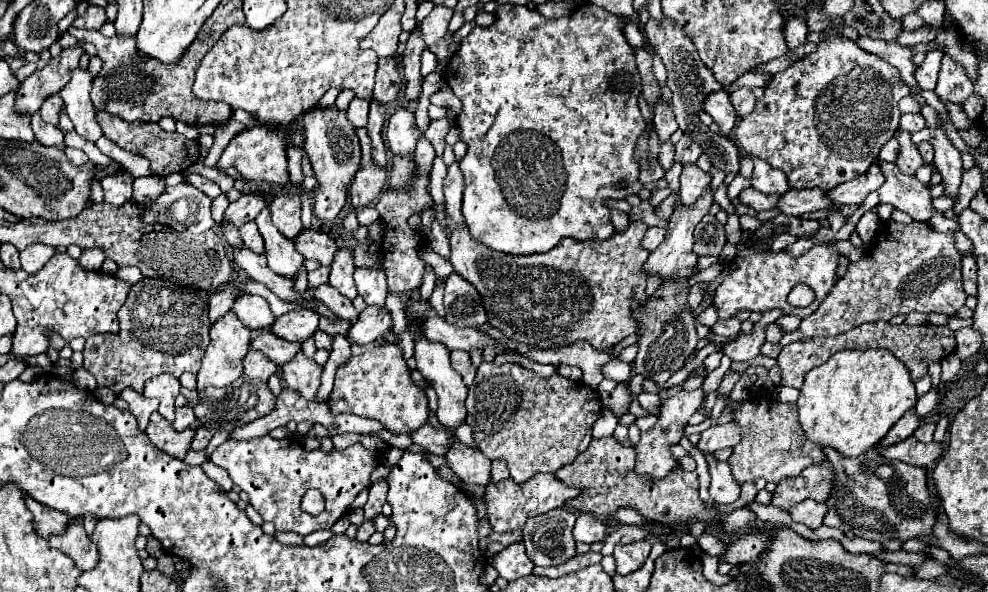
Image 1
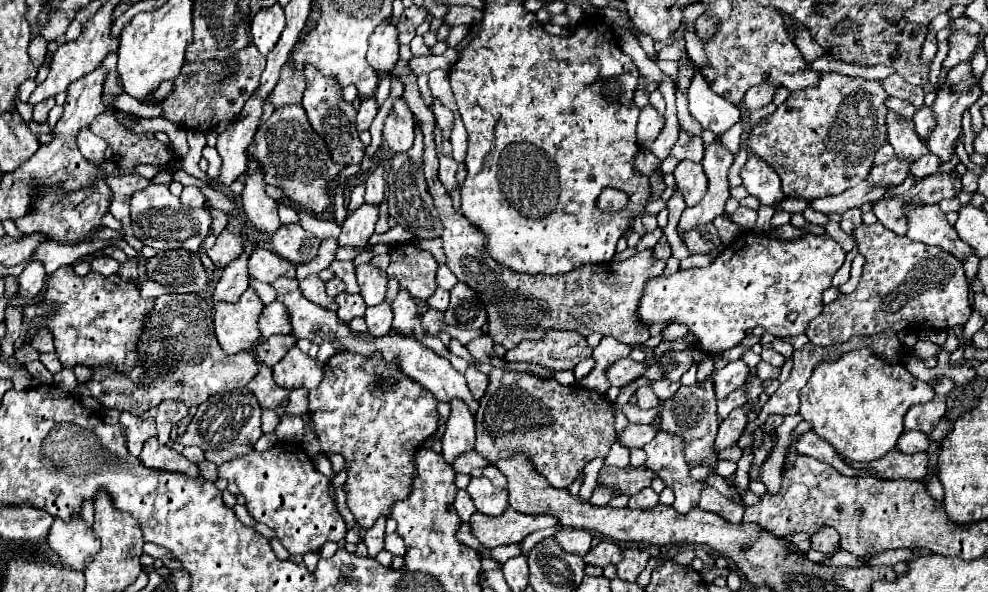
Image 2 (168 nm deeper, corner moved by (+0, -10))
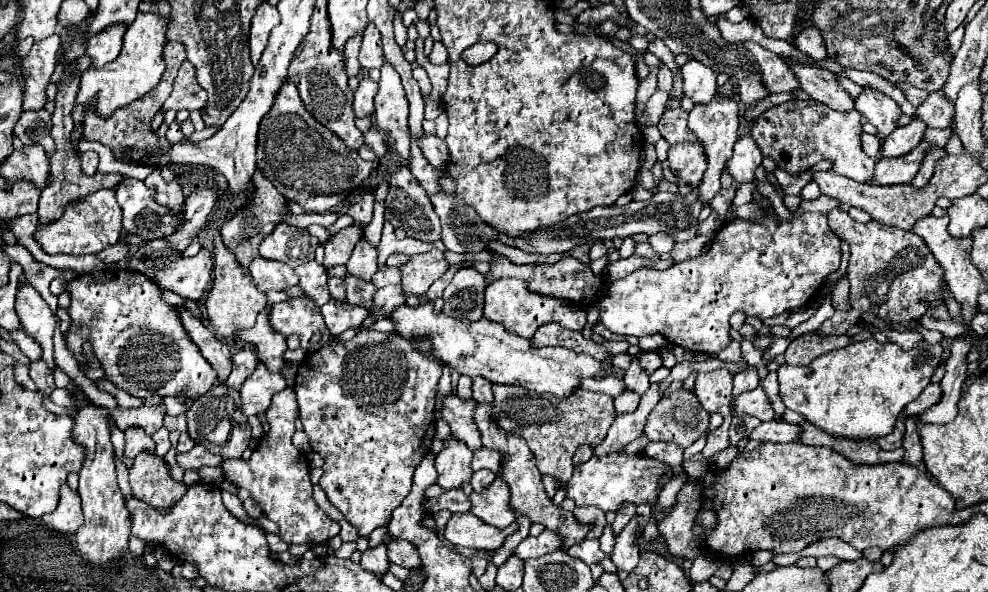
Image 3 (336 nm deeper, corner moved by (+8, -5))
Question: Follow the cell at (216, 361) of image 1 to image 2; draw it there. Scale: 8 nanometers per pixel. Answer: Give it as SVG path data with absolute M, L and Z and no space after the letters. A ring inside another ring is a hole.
M252 288L240 296L238 304L214 304L216 338L224 354L240 354L260 340L258 316L262 308L264 304Z

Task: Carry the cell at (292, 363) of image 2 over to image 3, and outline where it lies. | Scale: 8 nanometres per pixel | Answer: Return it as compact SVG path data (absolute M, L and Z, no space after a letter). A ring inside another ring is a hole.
M270 303L266 305L264 311L260 311L258 321L254 327L250 329L236 329L234 337L252 345L258 353L258 359L270 369L270 371L280 371L286 363L282 359L282 353L288 349L286 345L286 337L278 331L272 329L270 321L268 321L268 311L270 311Z

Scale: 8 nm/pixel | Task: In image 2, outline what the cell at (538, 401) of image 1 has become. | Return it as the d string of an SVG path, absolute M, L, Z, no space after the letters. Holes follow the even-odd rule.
M494 368L488 378L488 388L474 416L474 450L488 464L526 452L540 476L554 488L568 488L592 458L608 454L616 430L614 406L604 394L580 386L562 386L552 378L544 380L500 368Z

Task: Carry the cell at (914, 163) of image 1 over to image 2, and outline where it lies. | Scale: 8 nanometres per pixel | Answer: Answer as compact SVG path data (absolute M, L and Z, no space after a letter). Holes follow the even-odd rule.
M888 112L888 142L894 146L896 156L910 164L928 154L928 146L912 132L912 120L898 120L894 112Z

